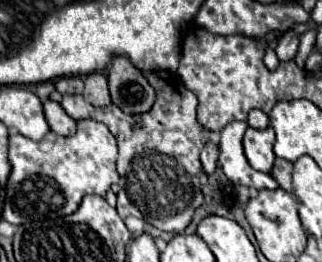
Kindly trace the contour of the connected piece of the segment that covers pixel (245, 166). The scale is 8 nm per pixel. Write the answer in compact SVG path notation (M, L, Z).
M236 121L236 123L226 125L224 131L220 133L220 159L218 159L218 163L224 171L224 175L232 183L254 187L258 191L278 189L278 183L268 173L260 173L260 171L252 169L250 163L246 161L244 147L242 147L242 139L246 129L248 129L248 123Z

